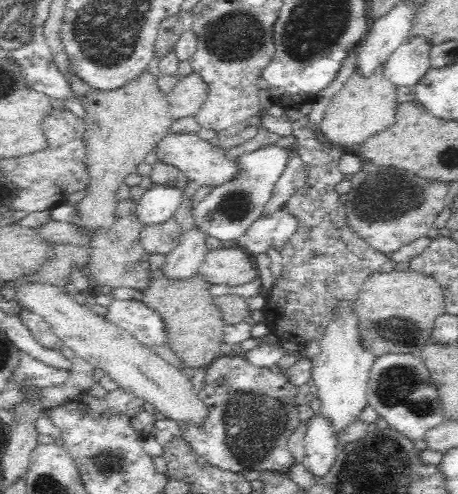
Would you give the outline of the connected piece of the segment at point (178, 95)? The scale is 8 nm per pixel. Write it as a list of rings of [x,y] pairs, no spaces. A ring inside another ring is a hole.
[[[195,72],[182,77],[169,94],[168,112],[173,121],[193,117],[207,102],[207,84]]]

